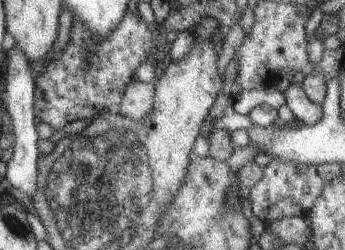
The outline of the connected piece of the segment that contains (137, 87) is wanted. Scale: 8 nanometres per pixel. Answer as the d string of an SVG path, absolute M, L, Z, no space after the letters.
M130 81L125 90L121 103L115 111L127 120L141 120L153 108L154 84L152 82Z

